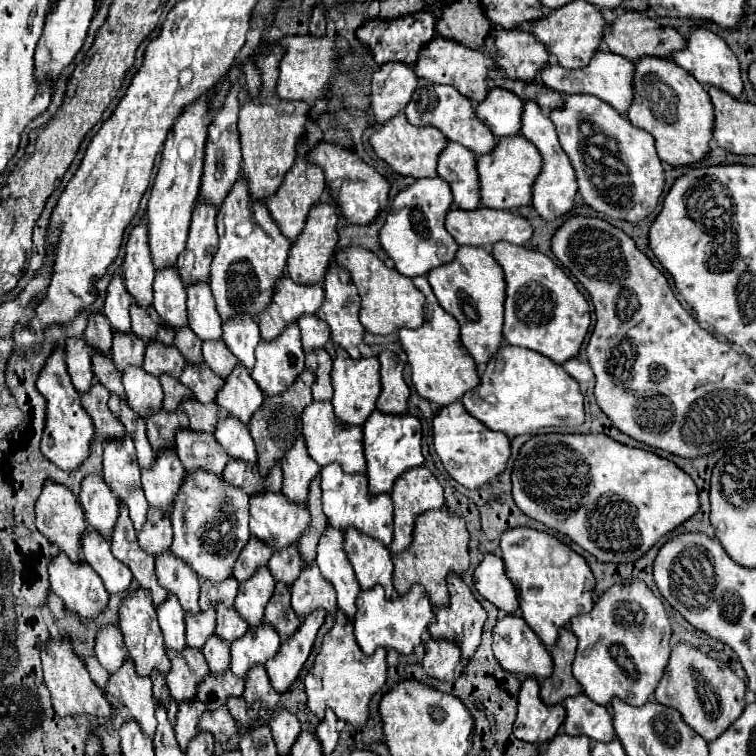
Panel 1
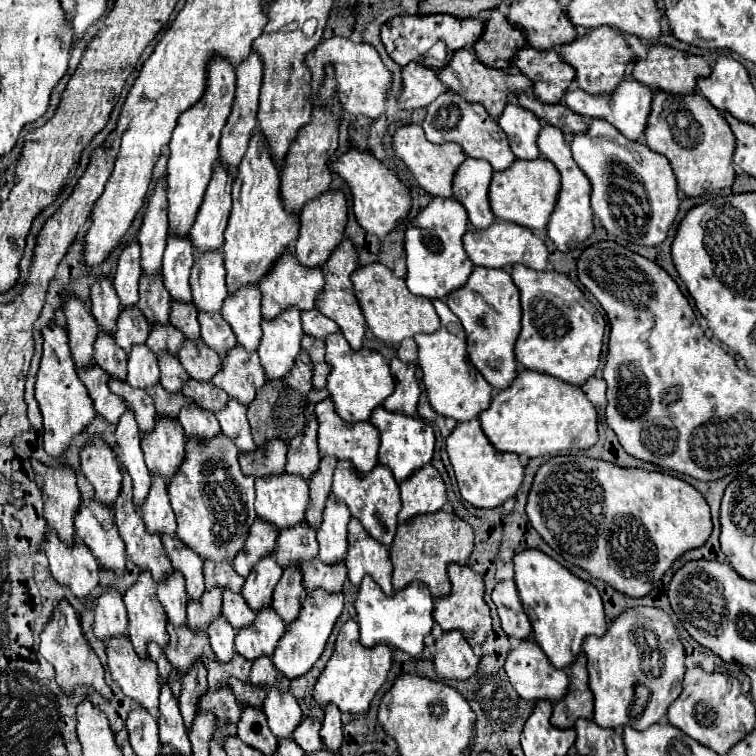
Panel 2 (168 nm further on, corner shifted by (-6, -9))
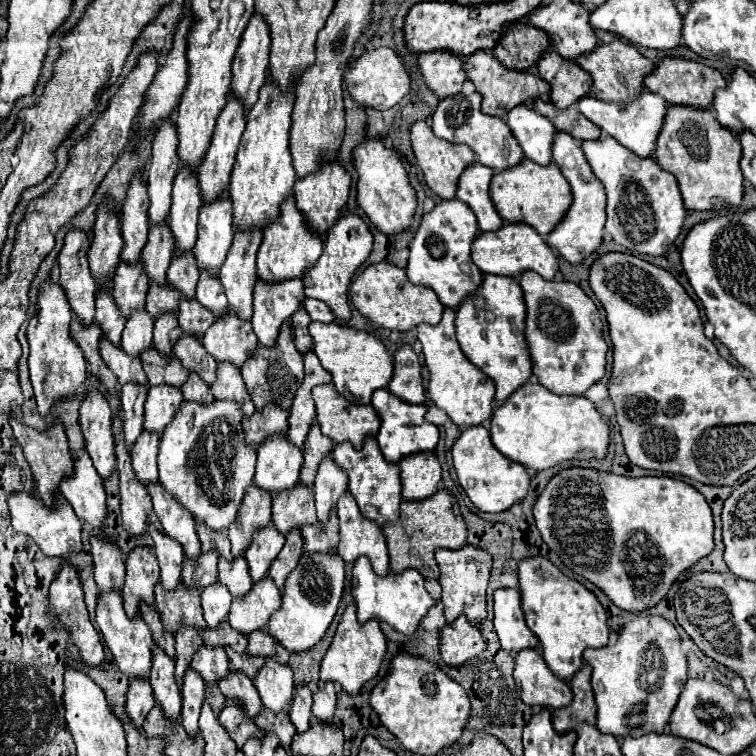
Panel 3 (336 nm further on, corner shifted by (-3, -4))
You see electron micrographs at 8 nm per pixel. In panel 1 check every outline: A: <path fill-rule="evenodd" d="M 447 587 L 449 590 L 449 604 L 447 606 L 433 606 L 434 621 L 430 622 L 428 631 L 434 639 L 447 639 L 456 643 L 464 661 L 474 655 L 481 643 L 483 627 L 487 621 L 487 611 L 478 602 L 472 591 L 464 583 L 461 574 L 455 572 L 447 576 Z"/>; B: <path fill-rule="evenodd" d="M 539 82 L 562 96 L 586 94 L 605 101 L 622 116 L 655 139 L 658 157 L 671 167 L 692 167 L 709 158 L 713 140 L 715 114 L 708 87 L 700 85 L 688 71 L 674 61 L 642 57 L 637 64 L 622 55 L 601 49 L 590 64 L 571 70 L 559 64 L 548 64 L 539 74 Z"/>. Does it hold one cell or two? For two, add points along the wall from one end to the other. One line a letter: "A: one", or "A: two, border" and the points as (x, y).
A: one
B: two, border (635, 64), (632, 79), (633, 99), (626, 111), (627, 115)

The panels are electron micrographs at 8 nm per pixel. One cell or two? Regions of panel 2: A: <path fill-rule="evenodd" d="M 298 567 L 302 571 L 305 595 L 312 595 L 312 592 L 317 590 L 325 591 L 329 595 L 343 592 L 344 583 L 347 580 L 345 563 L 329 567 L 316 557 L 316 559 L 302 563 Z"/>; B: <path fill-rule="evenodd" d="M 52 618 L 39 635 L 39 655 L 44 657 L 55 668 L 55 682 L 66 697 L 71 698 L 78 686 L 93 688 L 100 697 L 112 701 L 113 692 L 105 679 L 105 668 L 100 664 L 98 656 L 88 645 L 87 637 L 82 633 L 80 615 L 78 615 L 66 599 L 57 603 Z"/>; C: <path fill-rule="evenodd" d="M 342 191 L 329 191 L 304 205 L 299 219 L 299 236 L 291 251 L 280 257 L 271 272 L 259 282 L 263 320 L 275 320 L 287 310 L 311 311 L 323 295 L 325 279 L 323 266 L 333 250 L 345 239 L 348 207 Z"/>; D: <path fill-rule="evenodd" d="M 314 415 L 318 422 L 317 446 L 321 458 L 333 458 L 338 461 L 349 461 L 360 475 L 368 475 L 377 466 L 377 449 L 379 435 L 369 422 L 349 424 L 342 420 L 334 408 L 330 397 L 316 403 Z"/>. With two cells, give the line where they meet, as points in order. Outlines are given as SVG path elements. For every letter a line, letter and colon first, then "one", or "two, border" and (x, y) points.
A: one
B: one
C: two, border (292, 250), (294, 257), (304, 267), (319, 267), (322, 269)
D: one

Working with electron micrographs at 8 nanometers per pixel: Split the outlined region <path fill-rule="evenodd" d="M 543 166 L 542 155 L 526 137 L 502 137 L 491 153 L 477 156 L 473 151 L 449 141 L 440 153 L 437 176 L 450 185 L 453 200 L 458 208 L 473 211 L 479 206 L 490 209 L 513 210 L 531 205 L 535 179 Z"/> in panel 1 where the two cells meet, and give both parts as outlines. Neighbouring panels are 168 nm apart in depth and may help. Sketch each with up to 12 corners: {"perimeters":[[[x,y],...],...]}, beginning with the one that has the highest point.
{"perimeters":[[[502,137],[477,158],[480,203],[531,205],[542,155]],[[453,141],[439,155],[437,176],[460,209],[481,206],[477,158]]]}

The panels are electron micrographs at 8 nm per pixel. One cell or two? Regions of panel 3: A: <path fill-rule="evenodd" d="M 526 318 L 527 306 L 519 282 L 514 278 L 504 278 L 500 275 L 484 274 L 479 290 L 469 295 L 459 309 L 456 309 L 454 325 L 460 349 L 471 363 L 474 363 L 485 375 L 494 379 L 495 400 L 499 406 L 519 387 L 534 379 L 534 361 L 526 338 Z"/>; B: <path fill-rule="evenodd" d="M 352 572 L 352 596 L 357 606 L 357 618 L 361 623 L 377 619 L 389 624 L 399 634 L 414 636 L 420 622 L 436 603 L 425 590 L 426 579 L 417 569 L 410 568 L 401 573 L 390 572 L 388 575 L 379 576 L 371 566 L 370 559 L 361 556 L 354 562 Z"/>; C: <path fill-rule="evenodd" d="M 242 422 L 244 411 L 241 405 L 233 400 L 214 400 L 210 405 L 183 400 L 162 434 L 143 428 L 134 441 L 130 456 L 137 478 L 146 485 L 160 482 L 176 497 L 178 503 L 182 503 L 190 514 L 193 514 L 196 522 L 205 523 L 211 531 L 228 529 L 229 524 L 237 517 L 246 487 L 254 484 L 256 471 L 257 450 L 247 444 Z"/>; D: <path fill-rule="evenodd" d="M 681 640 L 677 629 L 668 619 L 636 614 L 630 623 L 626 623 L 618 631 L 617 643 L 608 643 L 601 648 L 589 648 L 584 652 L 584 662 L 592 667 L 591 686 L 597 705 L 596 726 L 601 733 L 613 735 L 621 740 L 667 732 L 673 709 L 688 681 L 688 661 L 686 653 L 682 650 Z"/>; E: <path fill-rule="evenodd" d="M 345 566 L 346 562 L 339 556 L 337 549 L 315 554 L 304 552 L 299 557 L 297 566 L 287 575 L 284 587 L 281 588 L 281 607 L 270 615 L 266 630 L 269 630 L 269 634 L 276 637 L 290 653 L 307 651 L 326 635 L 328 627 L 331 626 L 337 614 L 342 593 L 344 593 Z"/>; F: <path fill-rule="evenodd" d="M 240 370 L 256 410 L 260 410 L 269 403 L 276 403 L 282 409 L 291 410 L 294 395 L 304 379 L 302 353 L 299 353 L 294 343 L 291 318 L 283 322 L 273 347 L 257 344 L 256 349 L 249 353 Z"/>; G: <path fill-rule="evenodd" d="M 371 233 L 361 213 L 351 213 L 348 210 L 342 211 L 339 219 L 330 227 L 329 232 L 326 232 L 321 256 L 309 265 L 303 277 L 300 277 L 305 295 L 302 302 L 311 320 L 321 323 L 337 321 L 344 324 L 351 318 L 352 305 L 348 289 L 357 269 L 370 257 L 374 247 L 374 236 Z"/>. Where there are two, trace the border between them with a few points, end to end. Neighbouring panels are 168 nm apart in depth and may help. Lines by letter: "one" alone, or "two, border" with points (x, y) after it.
A: one
B: one
C: two, border (161, 434), (156, 457), (158, 481)
D: one
E: one
F: one
G: two, border (305, 298), (314, 297), (322, 300), (337, 320)

